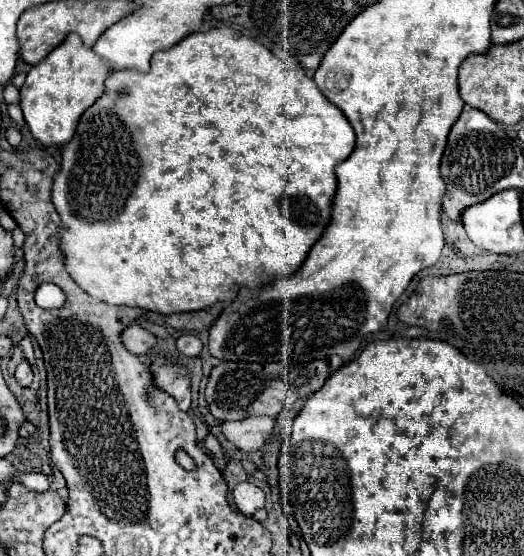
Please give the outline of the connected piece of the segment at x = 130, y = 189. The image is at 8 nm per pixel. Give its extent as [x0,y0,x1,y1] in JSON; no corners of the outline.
[53,27,355,315]

